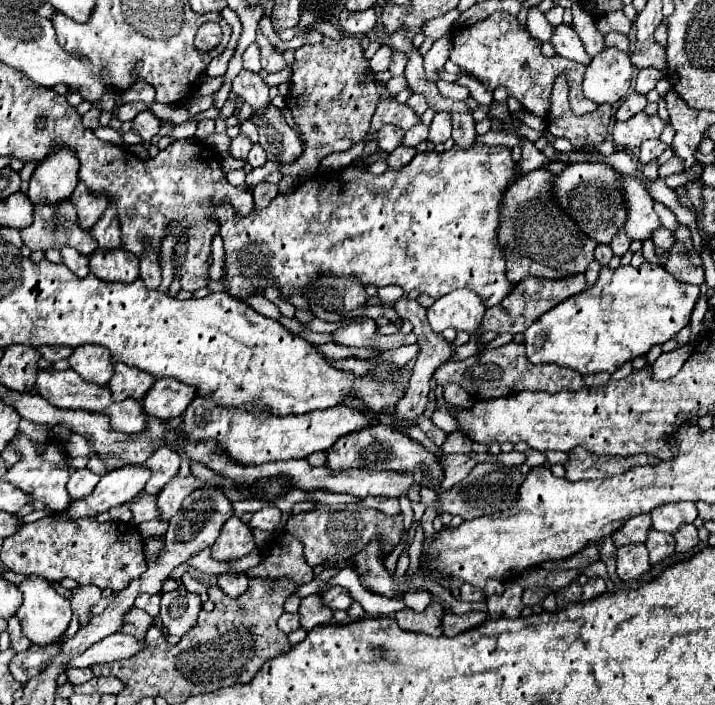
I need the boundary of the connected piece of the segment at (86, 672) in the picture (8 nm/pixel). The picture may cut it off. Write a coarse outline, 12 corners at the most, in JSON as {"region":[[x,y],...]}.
{"region":[[91,668],[67,670],[71,684],[83,684],[93,678]]}

